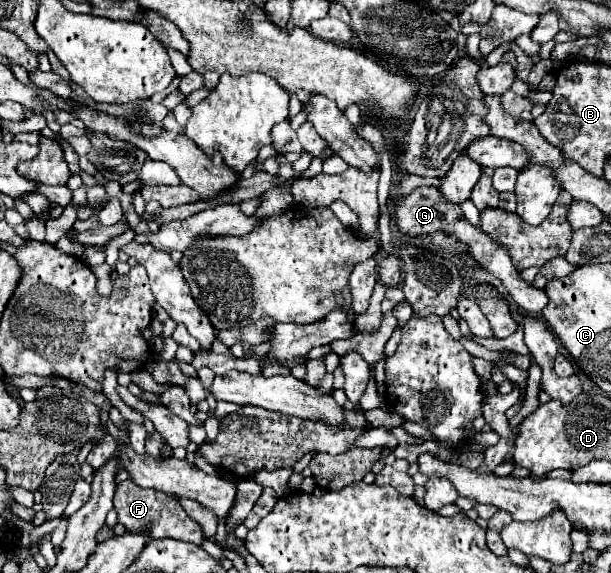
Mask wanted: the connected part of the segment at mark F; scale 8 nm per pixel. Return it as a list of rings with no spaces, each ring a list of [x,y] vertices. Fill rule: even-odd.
[[[132,479],[118,483],[114,495],[114,509],[118,513],[118,523],[122,523],[126,531],[144,533],[150,539],[166,539],[166,537],[180,539],[194,545],[200,545],[204,539],[200,525],[188,517],[188,513],[182,509],[182,505],[174,495],[166,495],[162,491],[158,493],[154,489],[142,489]]]

